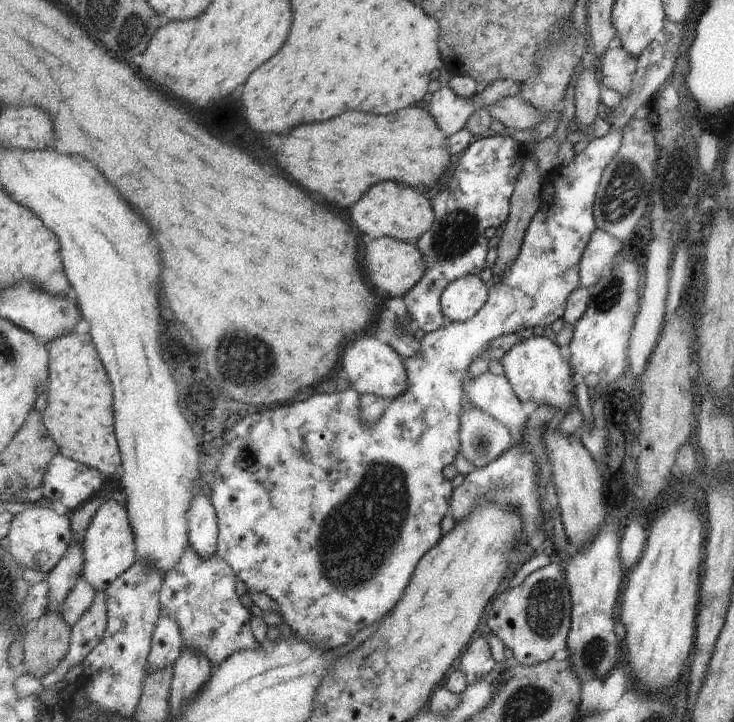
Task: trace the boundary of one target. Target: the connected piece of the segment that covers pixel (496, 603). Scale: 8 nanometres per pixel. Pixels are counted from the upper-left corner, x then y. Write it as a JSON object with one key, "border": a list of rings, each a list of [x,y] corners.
{"border":[[[550,564],[527,576],[522,584],[504,590],[490,602],[486,624],[512,650],[513,660],[522,665],[536,665],[553,659],[558,650],[567,649],[571,630],[572,598],[562,566]]]}

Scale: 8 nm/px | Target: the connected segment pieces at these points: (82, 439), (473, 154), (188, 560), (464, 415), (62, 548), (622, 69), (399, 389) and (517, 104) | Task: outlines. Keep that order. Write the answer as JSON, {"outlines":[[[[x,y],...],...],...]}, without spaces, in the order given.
{"outlines":[[[[68,330],[60,338],[54,338],[48,343],[48,354],[48,382],[44,387],[48,394],[48,404],[43,414],[44,427],[58,446],[59,454],[96,468],[105,480],[111,481],[117,477],[121,467],[120,448],[114,430],[113,391],[92,338],[89,333],[77,334],[74,330]]],[[[506,135],[480,138],[480,140],[472,142],[466,148],[466,151],[454,160],[449,172],[445,173],[438,183],[429,188],[432,189],[432,198],[429,202],[434,212],[434,222],[432,222],[430,230],[422,234],[414,244],[424,258],[426,269],[424,276],[420,278],[416,286],[407,294],[404,294],[408,316],[412,318],[412,323],[417,329],[420,328],[425,333],[430,333],[451,323],[442,314],[440,306],[442,292],[444,292],[446,286],[449,286],[458,278],[465,275],[480,275],[480,272],[485,270],[486,256],[489,251],[489,240],[485,238],[485,230],[489,227],[500,227],[508,219],[509,204],[512,194],[514,194],[514,186],[518,174],[522,172],[522,164],[524,164],[524,158],[527,155],[528,149],[524,143],[517,142]]],[[[186,546],[184,554],[176,562],[176,568],[165,573],[160,594],[160,613],[170,616],[182,636],[183,648],[206,654],[210,665],[216,668],[236,650],[256,650],[260,644],[250,630],[250,612],[243,607],[235,583],[238,581],[232,568],[217,556],[200,558],[192,546]]],[[[476,407],[461,408],[459,440],[459,452],[476,469],[486,467],[514,444],[510,432],[496,418]]],[[[32,506],[32,508],[13,515],[5,545],[15,563],[22,564],[22,566],[26,566],[25,568],[50,573],[60,558],[64,556],[64,552],[68,550],[68,544],[72,540],[70,518],[67,515],[60,516],[54,510],[40,506]]],[[[614,43],[604,52],[597,67],[602,86],[622,94],[623,98],[630,94],[637,66],[636,60],[622,46]]],[[[369,331],[356,335],[356,340],[346,346],[342,354],[342,366],[338,374],[345,377],[359,395],[374,394],[392,400],[400,396],[406,388],[406,370],[404,362],[394,349],[377,340]]],[[[506,96],[490,105],[482,106],[493,120],[500,121],[507,128],[531,130],[544,120],[542,112],[524,102],[519,96]]]]}

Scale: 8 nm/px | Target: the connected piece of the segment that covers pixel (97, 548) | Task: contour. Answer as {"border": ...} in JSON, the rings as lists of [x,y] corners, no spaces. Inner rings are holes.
{"border":[[[107,500],[98,508],[84,535],[83,578],[86,578],[94,591],[108,589],[108,586],[136,563],[136,544],[130,526],[128,512],[116,500]]]}

